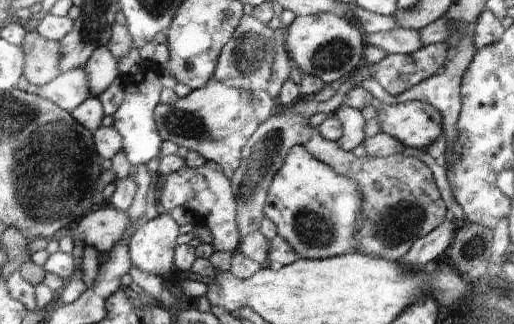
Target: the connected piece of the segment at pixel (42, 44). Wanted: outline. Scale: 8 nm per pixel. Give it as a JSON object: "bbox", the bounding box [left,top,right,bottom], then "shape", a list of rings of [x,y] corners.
{"bbox":[23,30,62,89],"shape":[[[36,30],[27,33],[23,48],[27,55],[24,77],[32,89],[44,87],[62,74],[62,42],[46,39]]]}

